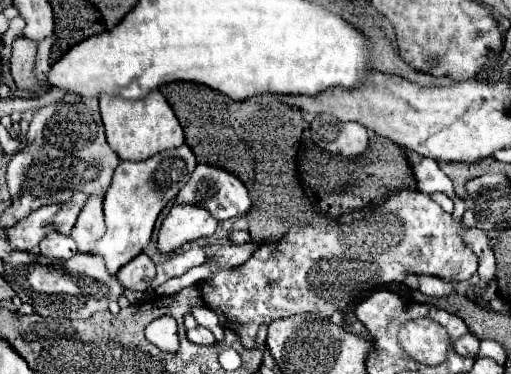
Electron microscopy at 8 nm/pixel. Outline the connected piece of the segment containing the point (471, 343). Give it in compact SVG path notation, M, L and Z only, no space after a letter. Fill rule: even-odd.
M468 332L468 334L464 334L462 338L458 338L452 346L454 346L454 350L456 350L460 356L476 356L478 344L480 344L480 340L474 338L474 334Z

